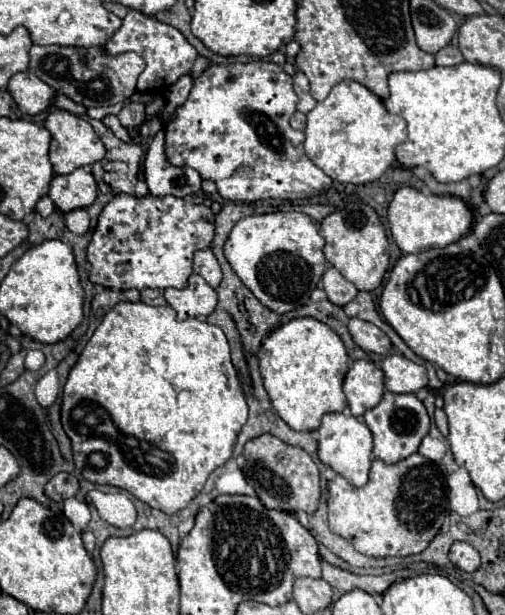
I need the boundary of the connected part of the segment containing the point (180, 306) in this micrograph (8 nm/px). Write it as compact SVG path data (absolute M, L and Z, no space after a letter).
M192 274L188 280L188 286L178 290L178 288L168 288L164 290L166 302L176 310L178 320L186 318L196 318L196 316L208 316L216 308L218 296L214 288L206 284L206 280L198 274Z

